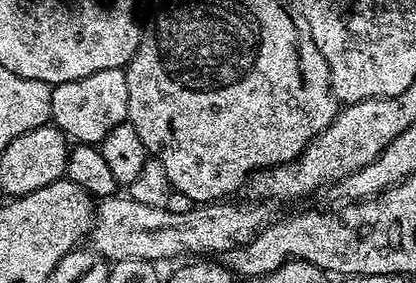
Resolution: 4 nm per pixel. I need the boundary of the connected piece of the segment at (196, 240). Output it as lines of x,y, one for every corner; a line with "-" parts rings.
128,196
103,198
96,203
93,225
89,229
87,242
96,254
100,254
110,263
138,258
157,264
160,263
160,258
177,258
180,254
193,254
189,256
213,256
216,255
213,254
215,252
221,254
226,250
233,250
236,246
242,246
244,242
249,242
261,229
266,219
270,217
269,210
265,207
268,205
249,204
253,206
244,206
241,202
233,201
235,200
218,200
208,204
194,205
193,209
187,212
171,212
164,206
139,204

